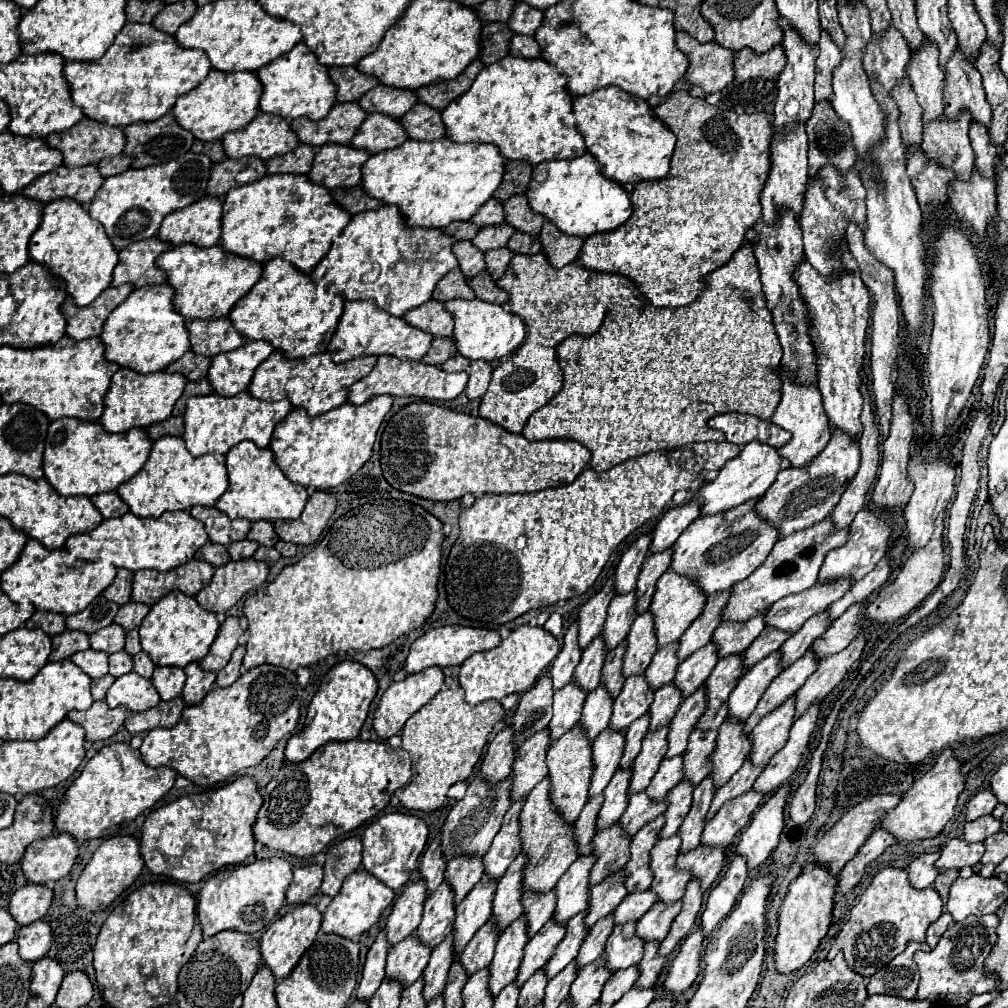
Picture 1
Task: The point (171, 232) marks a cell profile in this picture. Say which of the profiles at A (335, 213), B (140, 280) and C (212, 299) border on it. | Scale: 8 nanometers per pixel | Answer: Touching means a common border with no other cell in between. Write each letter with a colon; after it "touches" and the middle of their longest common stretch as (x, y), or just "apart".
A: touches (222, 220)
B: touches (164, 240)
C: touches (197, 244)

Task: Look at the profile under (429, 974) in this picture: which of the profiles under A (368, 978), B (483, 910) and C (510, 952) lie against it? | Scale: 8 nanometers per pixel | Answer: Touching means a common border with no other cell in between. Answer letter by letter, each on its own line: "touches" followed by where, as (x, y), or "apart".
A: apart
B: touches (451, 948)
C: apart

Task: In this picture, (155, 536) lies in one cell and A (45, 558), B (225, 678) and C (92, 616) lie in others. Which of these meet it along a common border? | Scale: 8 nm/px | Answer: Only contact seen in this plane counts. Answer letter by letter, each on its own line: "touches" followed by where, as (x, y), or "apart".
A: touches (90, 560)
B: apart
C: apart

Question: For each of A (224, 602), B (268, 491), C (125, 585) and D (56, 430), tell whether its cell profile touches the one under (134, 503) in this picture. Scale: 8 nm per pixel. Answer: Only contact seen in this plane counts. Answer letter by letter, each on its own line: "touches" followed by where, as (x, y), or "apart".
A: apart
B: touches (228, 480)
C: apart
D: touches (139, 469)

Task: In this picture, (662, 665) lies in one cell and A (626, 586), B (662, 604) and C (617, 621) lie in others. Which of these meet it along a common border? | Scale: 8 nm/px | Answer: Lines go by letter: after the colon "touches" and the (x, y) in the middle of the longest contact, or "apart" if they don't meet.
A: apart
B: touches (667, 645)
C: apart

